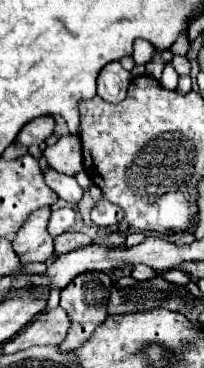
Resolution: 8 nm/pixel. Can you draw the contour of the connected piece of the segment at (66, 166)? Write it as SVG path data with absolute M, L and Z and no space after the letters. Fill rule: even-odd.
M61 136L55 146L45 148L43 156L47 158L49 166L61 174L75 176L83 170L83 156L81 156L81 142L79 136Z

